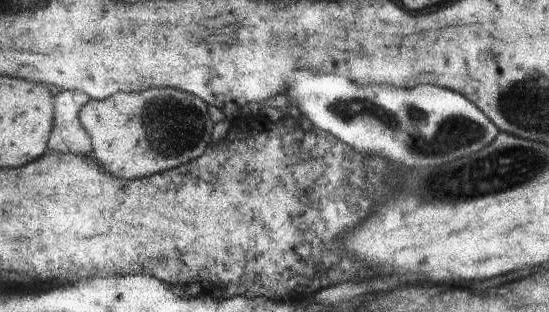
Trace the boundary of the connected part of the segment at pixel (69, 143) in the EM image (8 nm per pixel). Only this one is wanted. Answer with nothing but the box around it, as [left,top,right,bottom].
[51,92,93,154]

